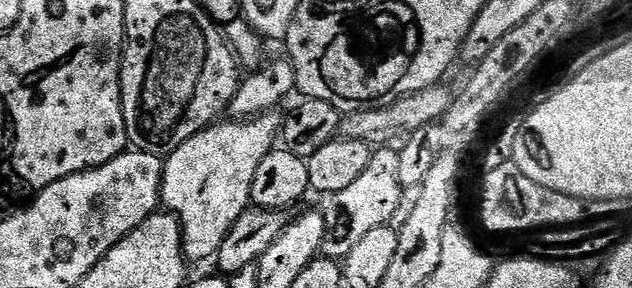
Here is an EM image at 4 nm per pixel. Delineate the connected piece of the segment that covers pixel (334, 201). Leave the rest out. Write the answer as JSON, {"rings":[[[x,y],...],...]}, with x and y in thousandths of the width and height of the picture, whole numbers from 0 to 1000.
{"rings":[[[600,514],[589,531],[584,556],[584,583],[578,583],[578,597],[571,597],[559,639],[552,639],[552,653],[543,656],[540,667],[522,677],[516,691],[517,719],[509,719],[508,740],[514,764],[514,819],[511,823],[509,892],[541,903],[547,896],[552,875],[559,875],[559,861],[565,851],[582,806],[590,806],[590,792],[603,792],[617,778],[622,764],[622,736],[628,736],[628,708],[634,708],[634,681],[641,649],[634,639],[634,556],[631,552],[631,521],[625,514]]]}

